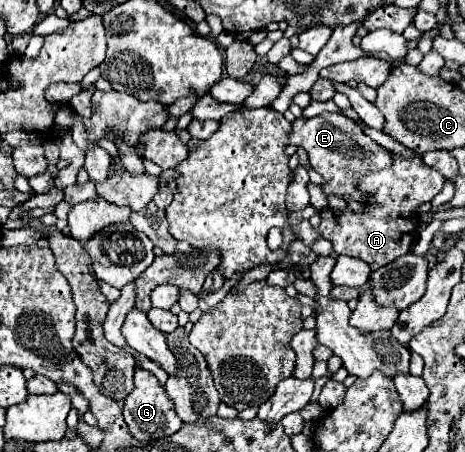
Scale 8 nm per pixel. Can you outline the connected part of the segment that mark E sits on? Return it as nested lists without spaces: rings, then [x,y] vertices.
[[[324,112],[316,118],[296,118],[292,124],[290,144],[302,146],[308,152],[310,166],[326,180],[326,184],[322,184],[324,194],[350,196],[358,202],[366,200],[368,196],[356,188],[356,180],[362,178],[366,172],[372,172],[372,168],[390,168],[392,162],[390,152],[370,140],[362,132],[360,124],[334,112]]]

